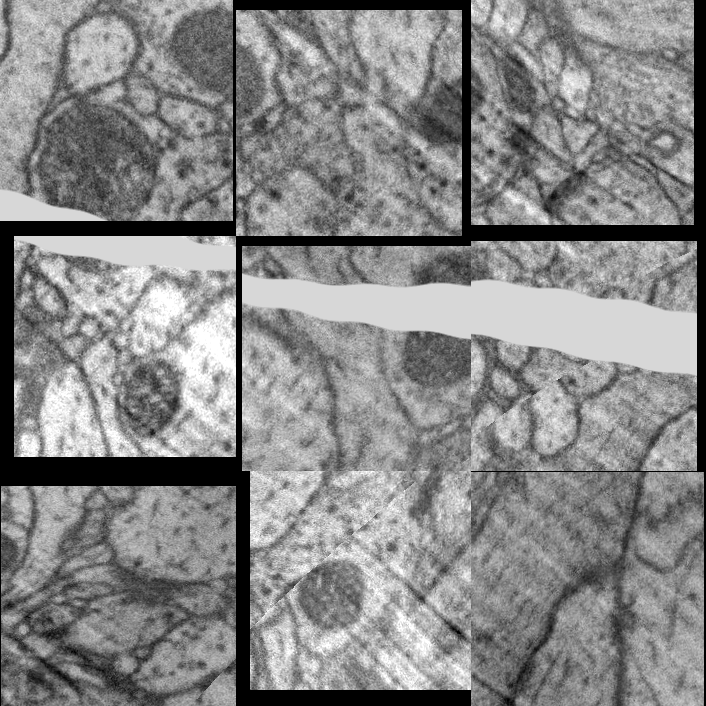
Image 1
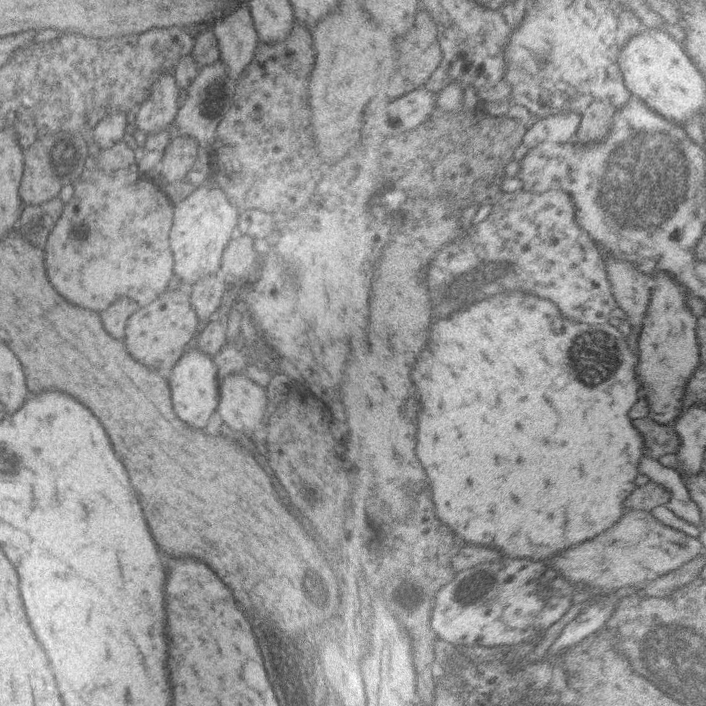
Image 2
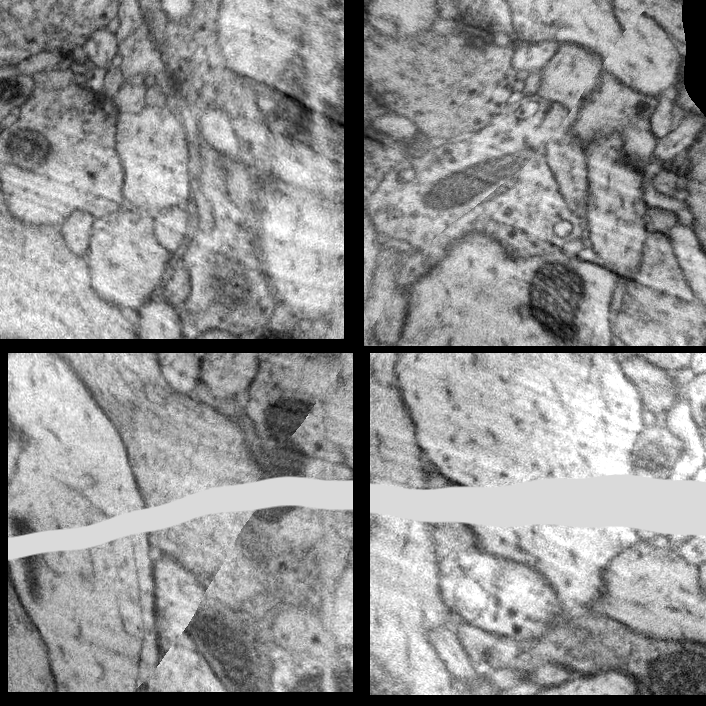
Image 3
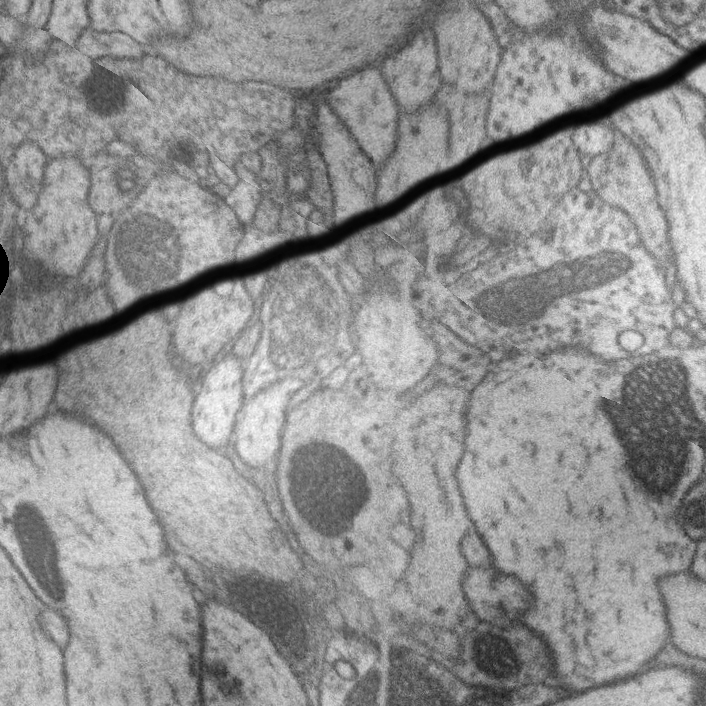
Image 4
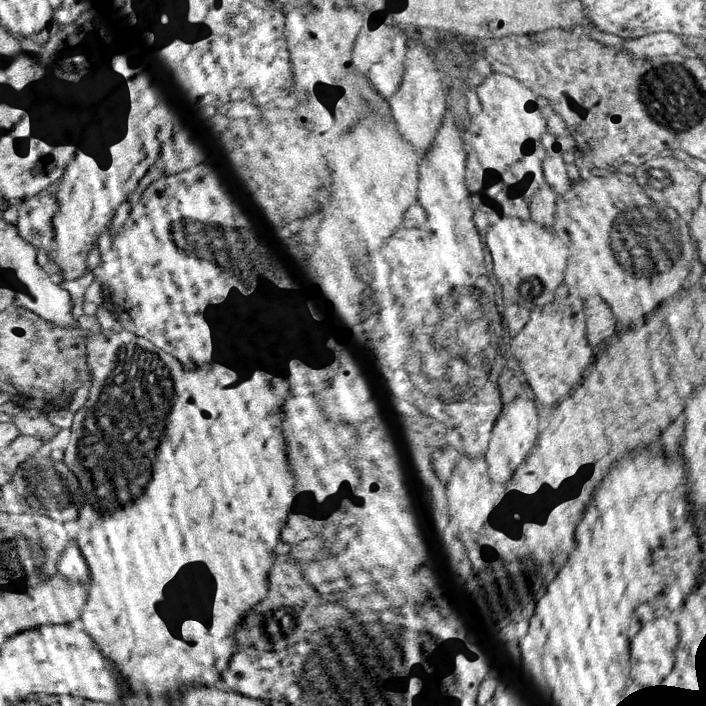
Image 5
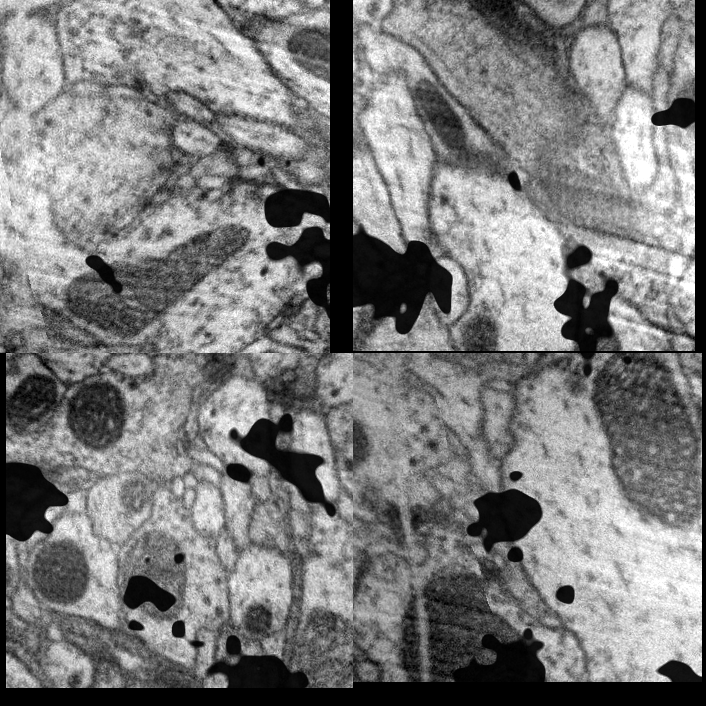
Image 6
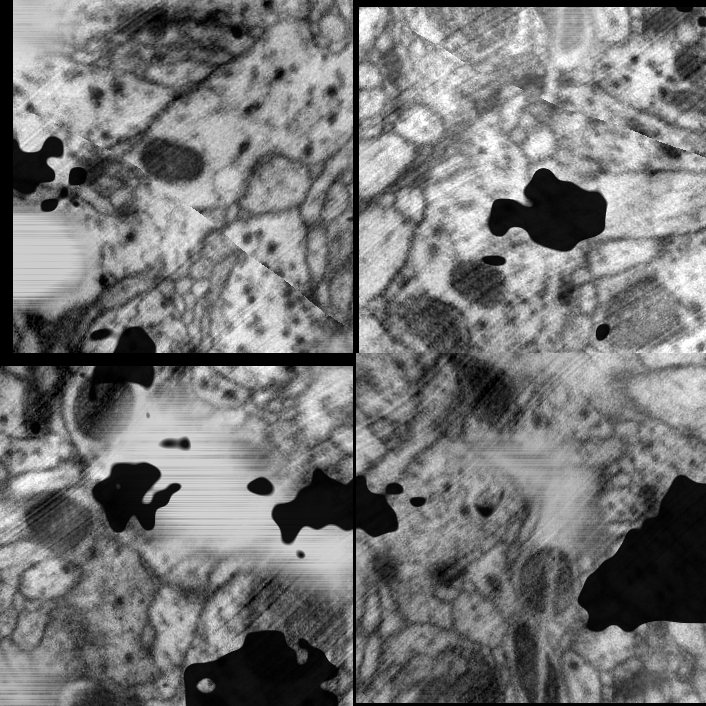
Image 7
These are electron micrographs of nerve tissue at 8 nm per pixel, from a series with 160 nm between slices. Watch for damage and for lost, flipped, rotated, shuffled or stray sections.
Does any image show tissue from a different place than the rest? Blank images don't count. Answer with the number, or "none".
7

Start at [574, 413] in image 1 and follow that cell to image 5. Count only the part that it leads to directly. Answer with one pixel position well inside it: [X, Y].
[516, 433]

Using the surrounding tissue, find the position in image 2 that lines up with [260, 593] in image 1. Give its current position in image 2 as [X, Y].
[455, 577]

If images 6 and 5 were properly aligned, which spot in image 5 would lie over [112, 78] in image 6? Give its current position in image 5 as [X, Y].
[235, 94]

